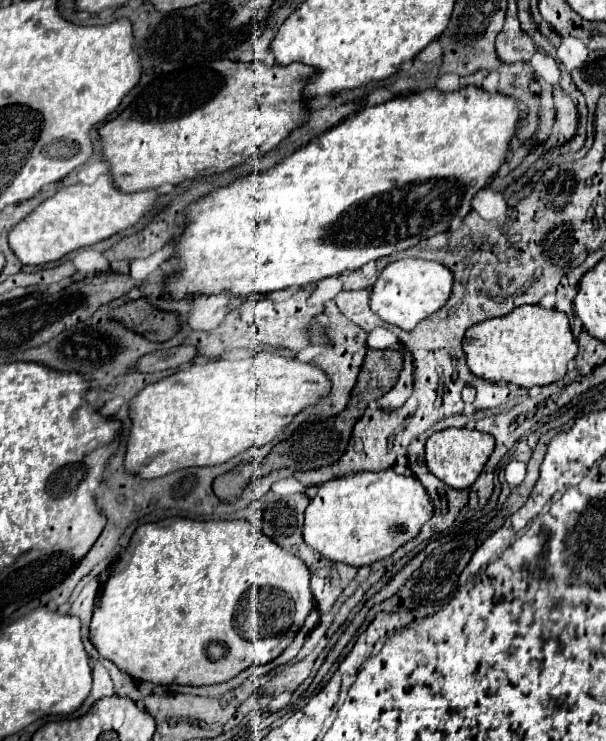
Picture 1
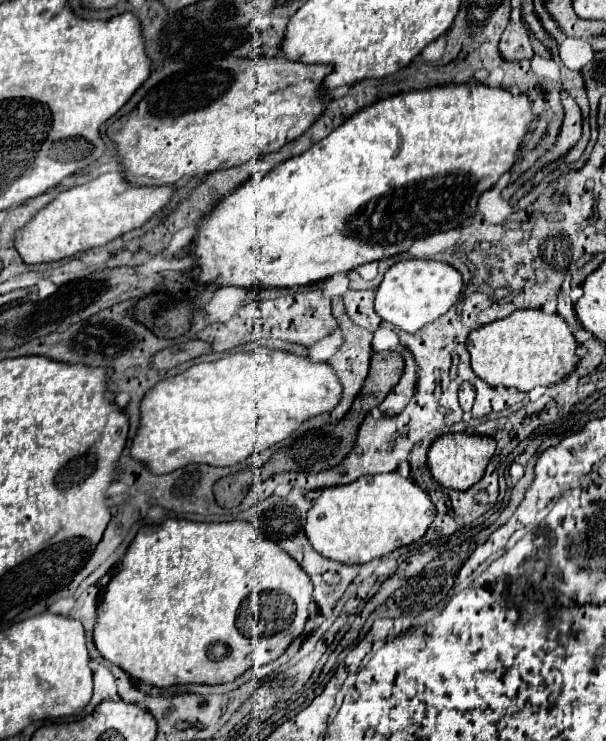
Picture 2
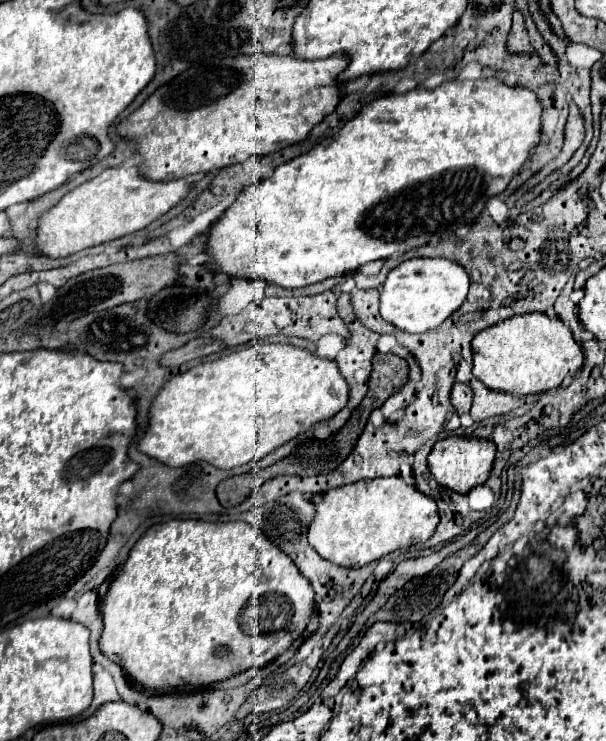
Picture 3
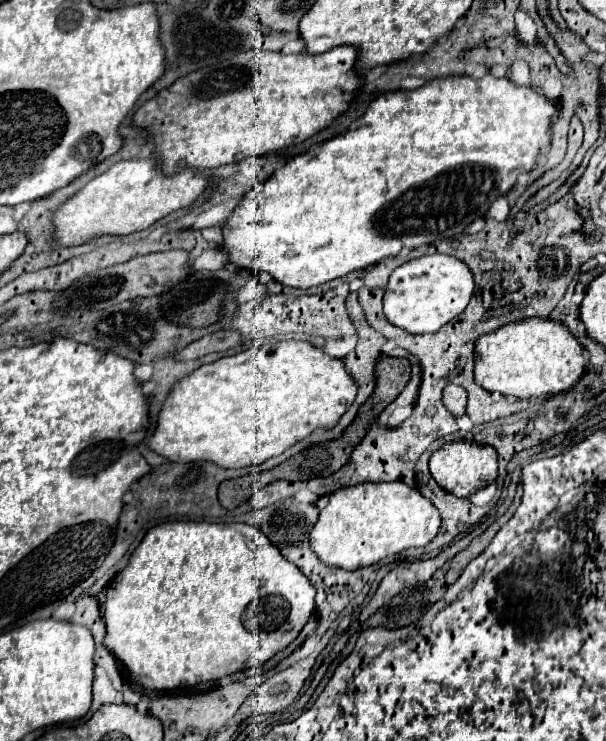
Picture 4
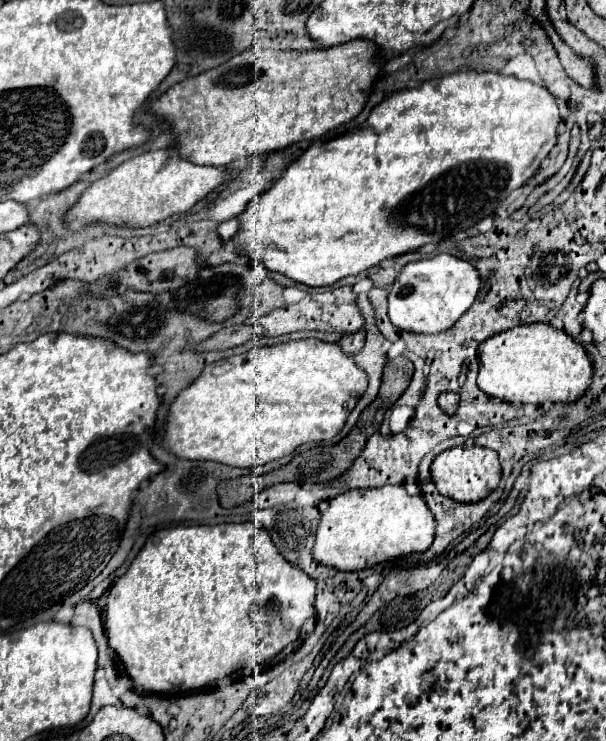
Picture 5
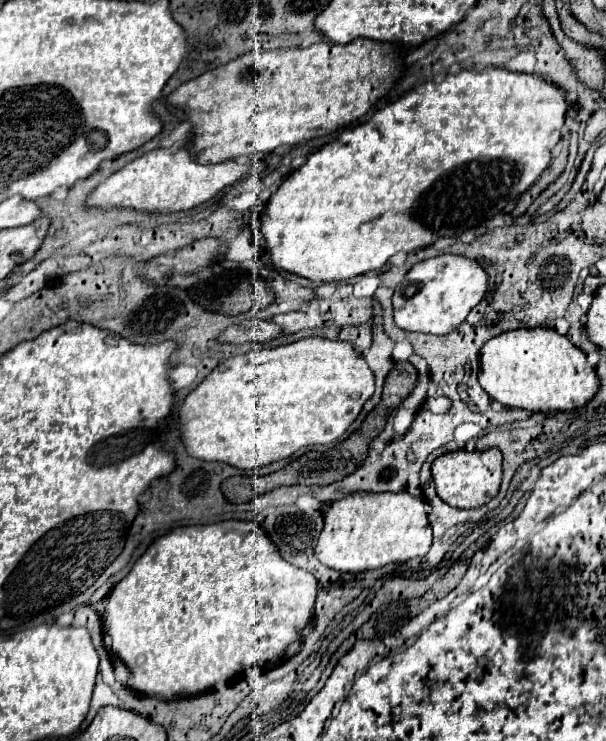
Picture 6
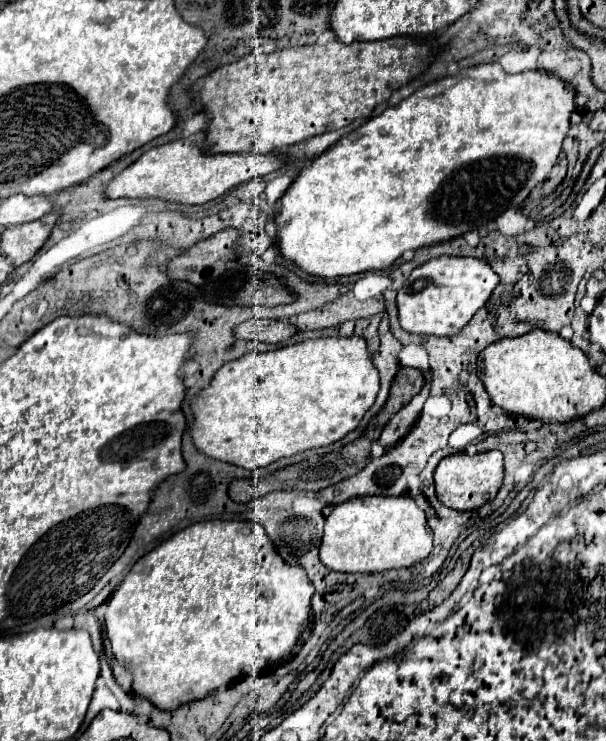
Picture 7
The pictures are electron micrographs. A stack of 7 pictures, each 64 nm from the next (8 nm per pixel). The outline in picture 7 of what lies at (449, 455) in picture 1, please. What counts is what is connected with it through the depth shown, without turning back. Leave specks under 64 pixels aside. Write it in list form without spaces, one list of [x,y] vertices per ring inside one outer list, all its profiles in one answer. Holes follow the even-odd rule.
[[[490,450],[482,454],[452,454],[440,460],[434,472],[434,482],[436,482],[436,496],[442,500],[448,508],[454,510],[476,510],[488,500],[494,500],[500,486],[502,486],[502,452],[500,450]]]

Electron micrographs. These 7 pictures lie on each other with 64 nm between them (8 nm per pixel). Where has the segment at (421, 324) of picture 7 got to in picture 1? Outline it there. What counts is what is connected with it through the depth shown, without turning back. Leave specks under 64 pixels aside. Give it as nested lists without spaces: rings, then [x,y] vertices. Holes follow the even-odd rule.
[[[422,258],[398,260],[388,264],[378,274],[378,280],[374,282],[370,294],[370,308],[384,322],[398,326],[402,330],[412,330],[420,320],[428,318],[432,312],[446,304],[452,292],[452,284],[454,284],[452,272],[438,262]]]

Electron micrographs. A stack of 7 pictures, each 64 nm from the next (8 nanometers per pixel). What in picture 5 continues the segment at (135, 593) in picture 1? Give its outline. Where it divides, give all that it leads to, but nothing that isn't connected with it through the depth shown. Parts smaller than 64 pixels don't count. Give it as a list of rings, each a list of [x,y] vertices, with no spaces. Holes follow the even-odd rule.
[[[252,522],[170,526],[150,534],[130,568],[110,586],[104,628],[108,646],[120,656],[136,688],[176,694],[274,658],[298,638],[300,626],[314,614],[314,598],[316,582],[284,560],[264,528]]]

